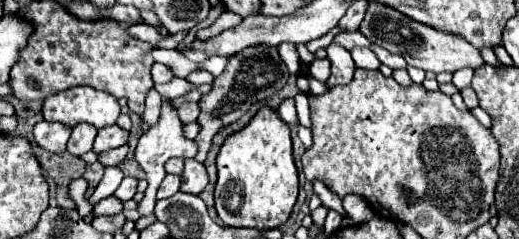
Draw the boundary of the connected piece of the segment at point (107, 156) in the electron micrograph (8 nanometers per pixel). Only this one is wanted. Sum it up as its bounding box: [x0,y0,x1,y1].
[100,143,128,167]

